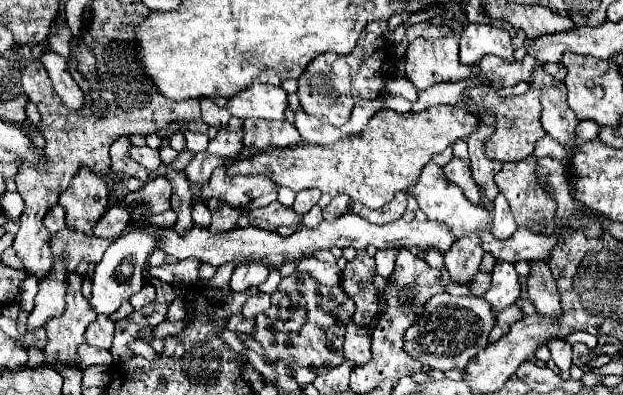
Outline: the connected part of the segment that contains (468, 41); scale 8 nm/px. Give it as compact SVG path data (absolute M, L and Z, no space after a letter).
M469 23L461 31L461 61L465 65L475 65L483 55L497 55L513 61L513 45L509 31L495 27L491 23Z

